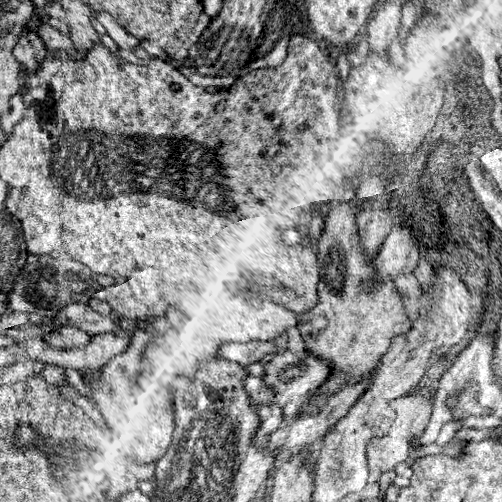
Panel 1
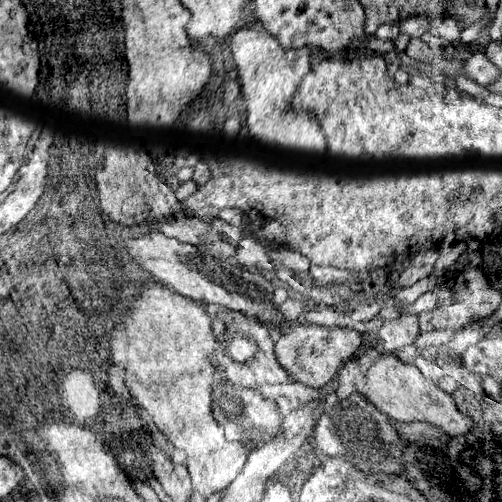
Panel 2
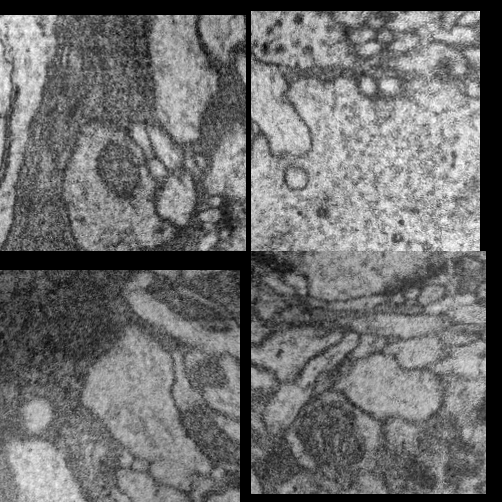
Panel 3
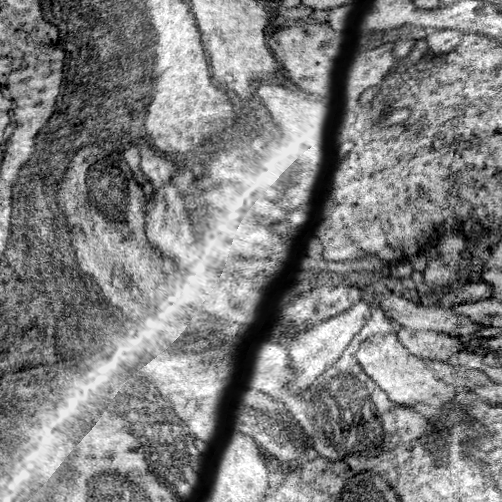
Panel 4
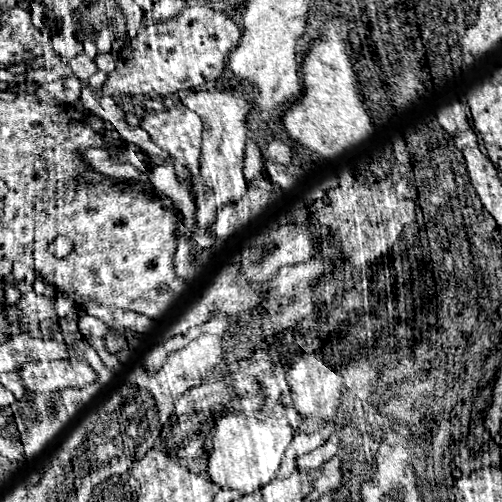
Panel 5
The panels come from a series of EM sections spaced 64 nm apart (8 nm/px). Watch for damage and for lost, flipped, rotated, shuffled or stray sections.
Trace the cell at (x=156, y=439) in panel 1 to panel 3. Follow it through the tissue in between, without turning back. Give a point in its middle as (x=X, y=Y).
(x=374, y=383)

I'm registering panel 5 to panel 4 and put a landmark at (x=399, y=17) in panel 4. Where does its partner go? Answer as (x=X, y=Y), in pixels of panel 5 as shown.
(x=124, y=87)

